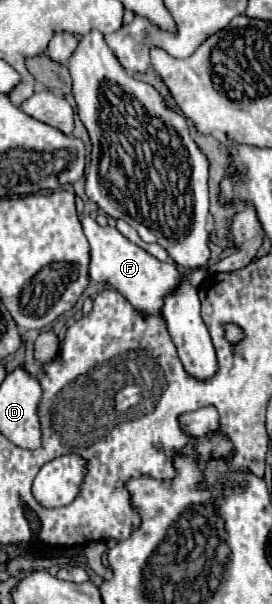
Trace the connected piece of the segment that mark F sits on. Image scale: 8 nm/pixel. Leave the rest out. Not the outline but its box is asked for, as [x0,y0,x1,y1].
[82,216,208,314]

